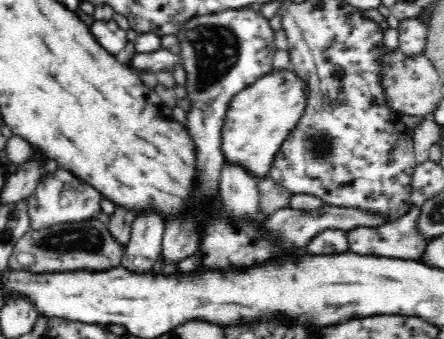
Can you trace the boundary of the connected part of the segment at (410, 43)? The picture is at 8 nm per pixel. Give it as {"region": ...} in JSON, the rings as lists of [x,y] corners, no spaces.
{"region":[[[410,17],[400,21],[399,50],[406,58],[418,57],[425,52],[427,43],[428,26],[418,17]]]}

